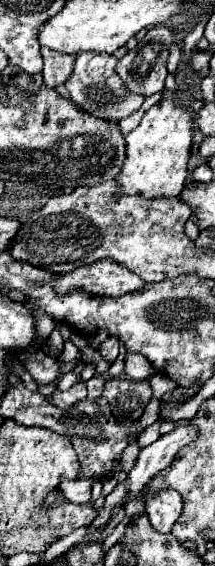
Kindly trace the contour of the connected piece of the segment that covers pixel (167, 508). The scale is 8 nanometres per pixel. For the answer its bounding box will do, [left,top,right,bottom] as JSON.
[144,489,184,533]

